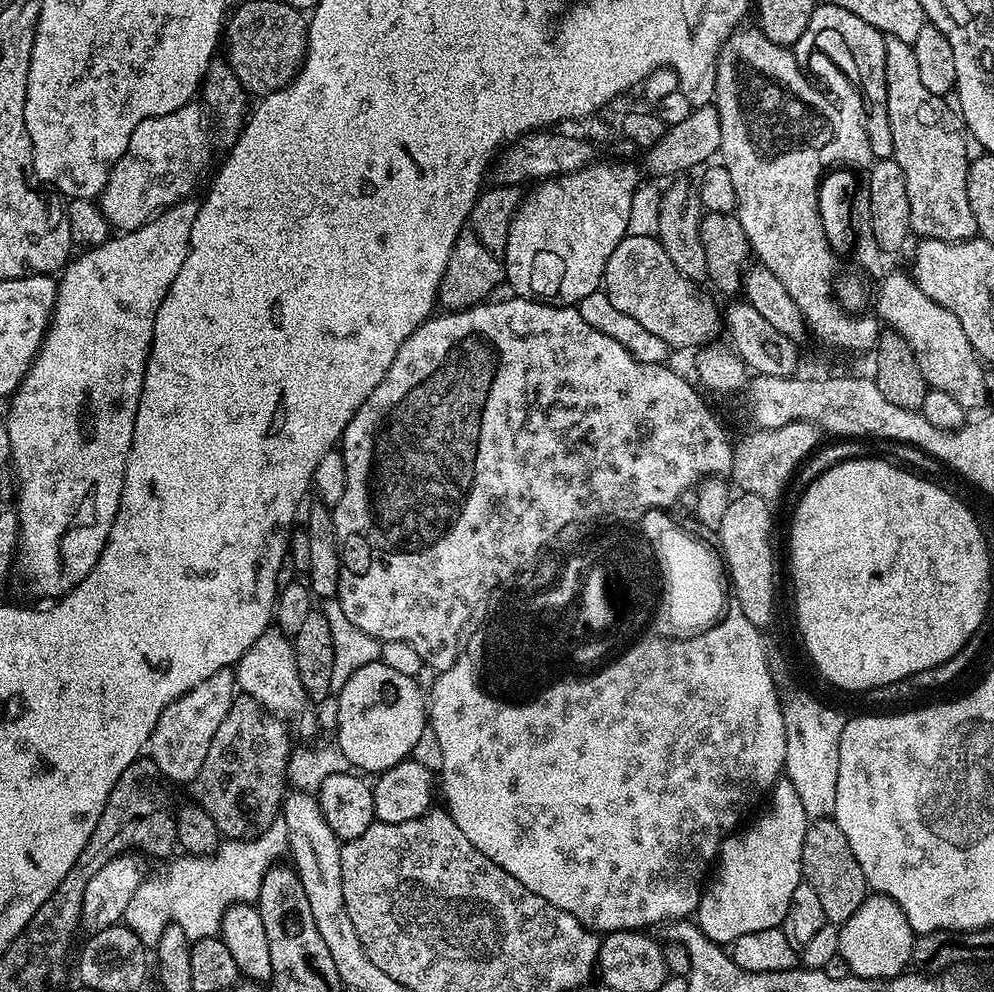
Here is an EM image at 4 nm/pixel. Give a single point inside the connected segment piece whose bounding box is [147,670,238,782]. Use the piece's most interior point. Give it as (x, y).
(181, 737)

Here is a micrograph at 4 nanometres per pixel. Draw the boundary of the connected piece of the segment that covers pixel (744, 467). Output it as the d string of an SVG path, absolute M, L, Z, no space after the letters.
M795 420L777 428L752 430L749 436L735 441L732 449L731 483L736 483L741 493L749 492L766 501L776 502L784 488L786 492L791 485L800 465L821 447L820 436L822 437L821 429L805 420Z

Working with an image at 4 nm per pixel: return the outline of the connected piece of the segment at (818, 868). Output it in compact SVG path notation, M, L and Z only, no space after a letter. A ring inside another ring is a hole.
M835 819L809 823L806 838L802 842L800 871L814 894L818 894L822 902L822 914L826 914L829 924L845 924L850 914L854 914L854 910L858 910L858 906L864 901L866 885L862 866L858 866L858 858L854 858L854 850L850 850L850 842L846 842L846 834L842 834Z

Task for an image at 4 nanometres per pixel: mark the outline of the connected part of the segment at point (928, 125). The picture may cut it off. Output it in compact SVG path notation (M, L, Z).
M885 36L886 42L886 110L890 122L890 134L894 138L894 150L891 159L902 166L906 178L906 198L910 206L909 229L917 232L917 237L926 240L971 240L977 235L974 222L974 210L970 210L968 197L968 156L969 137L966 135L964 121L957 112L946 106L944 97L930 94L918 75L918 62L914 59L911 44L902 42L902 38Z

